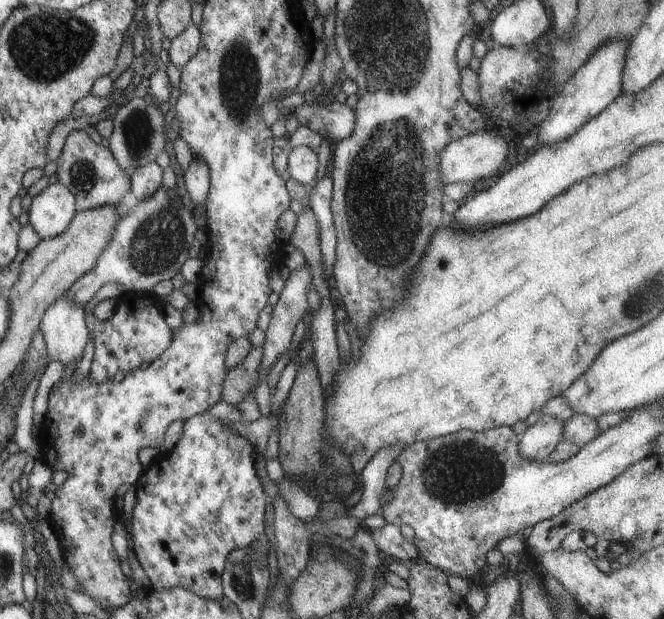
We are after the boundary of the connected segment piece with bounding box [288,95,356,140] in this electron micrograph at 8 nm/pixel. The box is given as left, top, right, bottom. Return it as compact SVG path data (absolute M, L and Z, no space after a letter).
M312 95L301 107L288 111L289 114L296 116L300 125L310 126L314 132L328 136L328 139L344 140L356 128L356 108L336 101L328 106L318 104Z

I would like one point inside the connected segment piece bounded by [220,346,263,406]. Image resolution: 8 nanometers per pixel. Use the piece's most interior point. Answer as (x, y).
(239, 381)

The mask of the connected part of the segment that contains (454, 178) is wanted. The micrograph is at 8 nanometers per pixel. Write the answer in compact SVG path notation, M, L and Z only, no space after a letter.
M492 127L458 138L440 152L440 180L445 185L468 182L474 184L479 180L484 180L504 166L508 158L508 150L510 150L508 147L505 139Z

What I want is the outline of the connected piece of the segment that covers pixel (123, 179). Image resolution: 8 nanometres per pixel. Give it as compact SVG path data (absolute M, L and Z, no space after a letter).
M73 131L66 140L62 154L56 160L58 164L58 182L68 186L76 196L76 211L92 210L98 206L110 204L117 206L132 190L131 175L122 170L110 148L95 144L85 131Z

